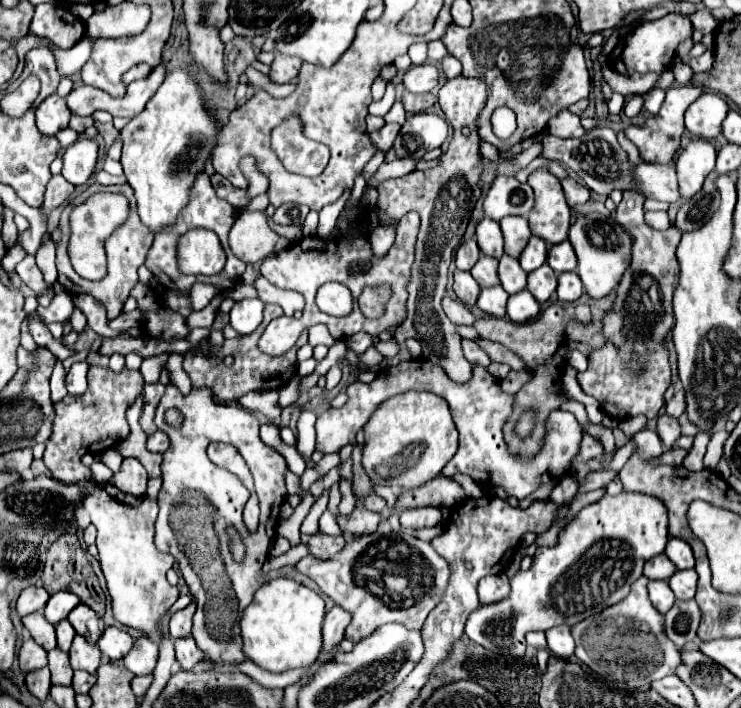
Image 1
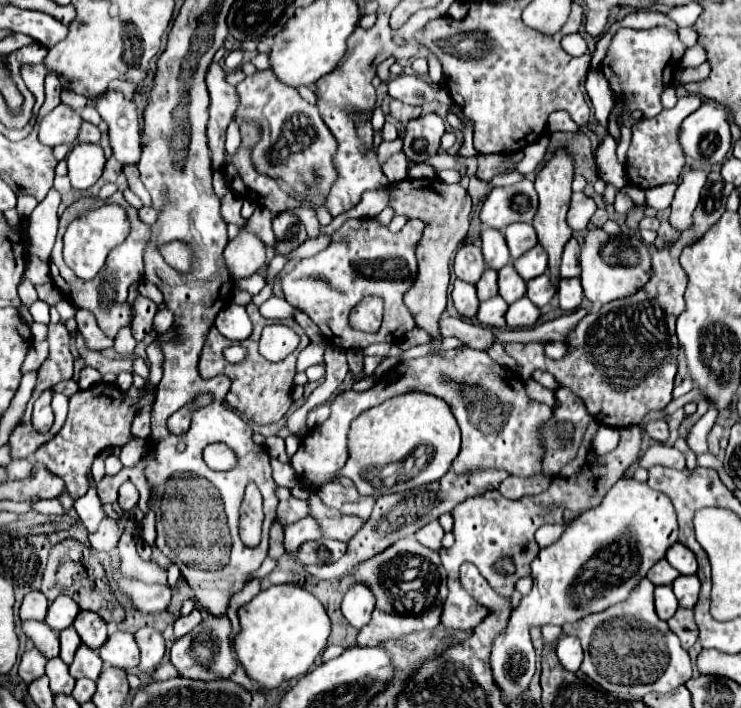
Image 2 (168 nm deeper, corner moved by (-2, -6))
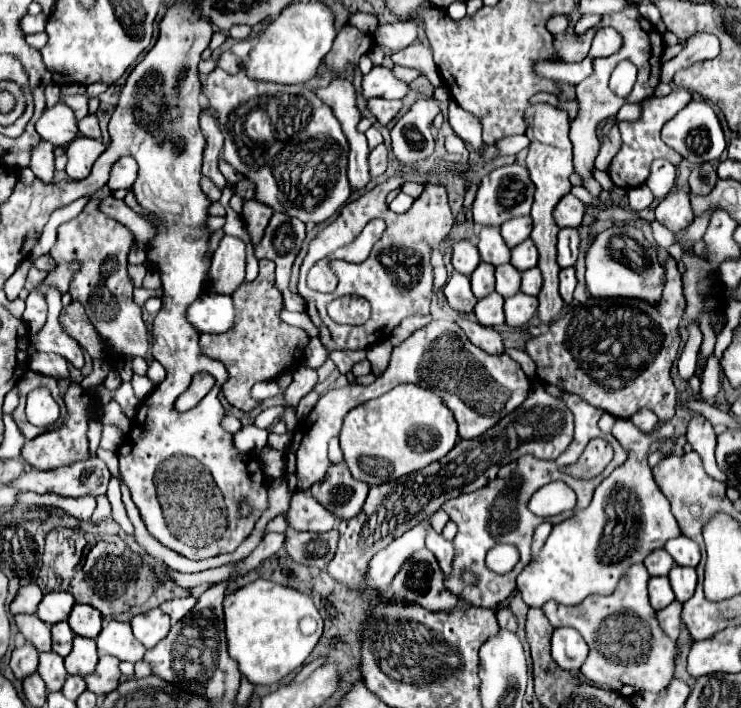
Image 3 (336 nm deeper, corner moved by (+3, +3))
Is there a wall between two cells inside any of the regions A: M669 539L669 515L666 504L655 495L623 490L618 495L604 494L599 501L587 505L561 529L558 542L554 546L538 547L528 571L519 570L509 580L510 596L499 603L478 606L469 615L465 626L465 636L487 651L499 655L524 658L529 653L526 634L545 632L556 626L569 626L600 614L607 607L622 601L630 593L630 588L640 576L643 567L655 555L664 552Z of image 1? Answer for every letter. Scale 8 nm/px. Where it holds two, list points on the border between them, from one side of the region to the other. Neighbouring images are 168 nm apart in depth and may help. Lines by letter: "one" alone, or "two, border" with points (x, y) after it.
A: one

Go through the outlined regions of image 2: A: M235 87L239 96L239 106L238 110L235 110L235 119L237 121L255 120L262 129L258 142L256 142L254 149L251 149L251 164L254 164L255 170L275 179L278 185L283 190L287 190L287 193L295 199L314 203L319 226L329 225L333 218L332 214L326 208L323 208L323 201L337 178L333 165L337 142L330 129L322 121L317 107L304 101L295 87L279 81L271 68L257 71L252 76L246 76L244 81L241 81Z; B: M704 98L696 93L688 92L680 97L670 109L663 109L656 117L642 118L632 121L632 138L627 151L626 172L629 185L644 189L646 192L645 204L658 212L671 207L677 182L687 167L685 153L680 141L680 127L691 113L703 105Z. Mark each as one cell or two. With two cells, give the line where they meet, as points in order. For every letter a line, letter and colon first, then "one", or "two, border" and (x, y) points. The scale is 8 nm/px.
A: one
B: two, border (676, 182), (664, 182), (644, 189)

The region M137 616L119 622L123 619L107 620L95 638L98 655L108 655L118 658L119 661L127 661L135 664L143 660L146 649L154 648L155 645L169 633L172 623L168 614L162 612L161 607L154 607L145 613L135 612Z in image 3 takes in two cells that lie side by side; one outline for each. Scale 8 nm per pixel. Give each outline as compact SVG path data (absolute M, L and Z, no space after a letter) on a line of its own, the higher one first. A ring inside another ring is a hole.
M154 607L145 613L135 612L137 616L129 618L132 632L137 641L146 649L154 648L155 645L169 633L172 623L168 614L162 612L161 607Z
M107 620L95 638L98 655L108 655L135 664L143 660L145 646L135 638L129 620Z

